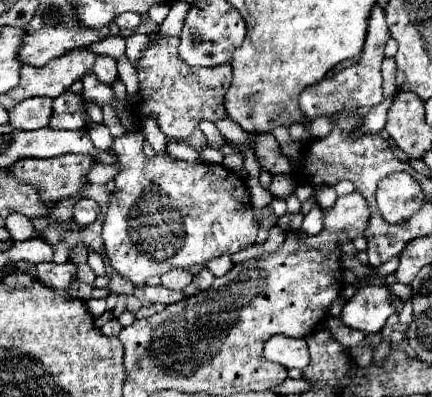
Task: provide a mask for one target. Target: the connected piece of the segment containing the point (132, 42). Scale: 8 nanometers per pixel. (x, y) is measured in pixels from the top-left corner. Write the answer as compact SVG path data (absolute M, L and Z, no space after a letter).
M135 32L135 34L131 34L131 36L127 38L127 50L125 50L125 54L127 54L127 58L129 58L131 64L135 64L135 62L139 60L139 56L141 56L141 52L147 48L147 44L149 44L147 34Z

